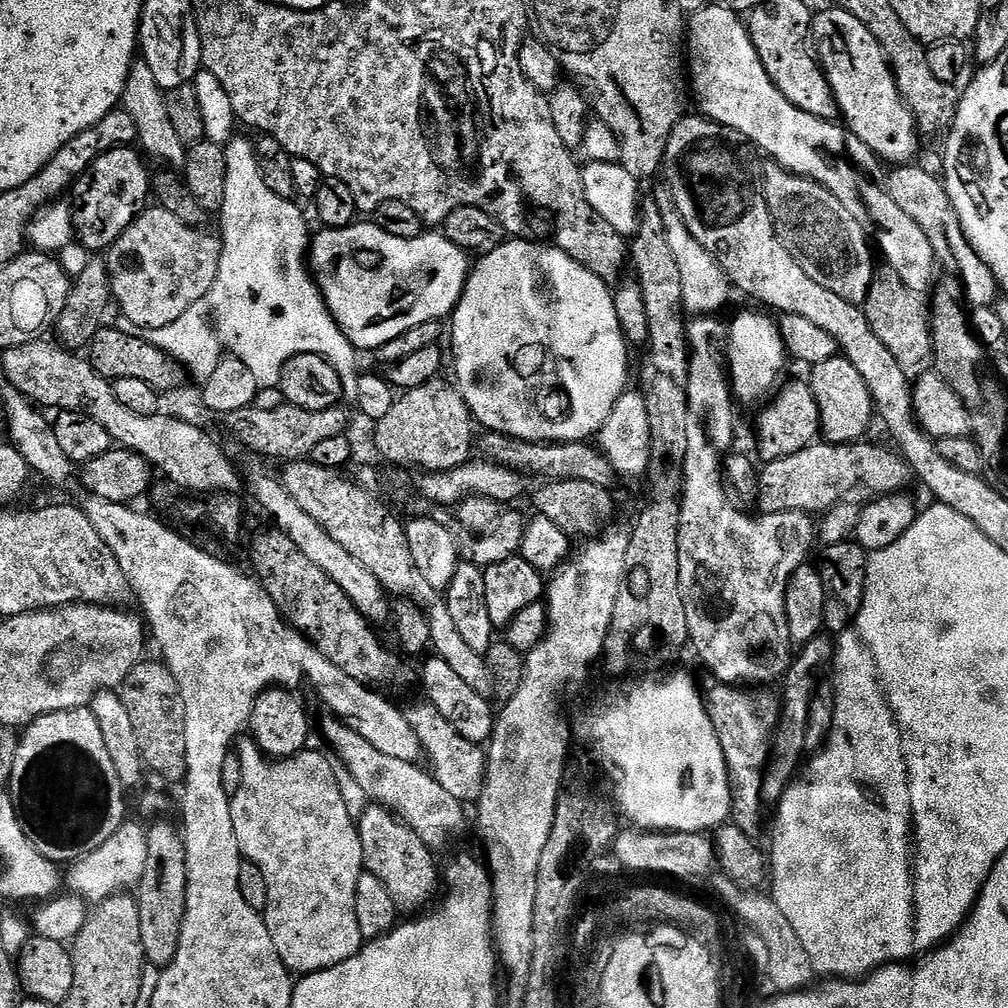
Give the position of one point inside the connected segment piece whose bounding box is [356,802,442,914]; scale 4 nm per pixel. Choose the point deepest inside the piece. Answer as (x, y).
(392, 852)

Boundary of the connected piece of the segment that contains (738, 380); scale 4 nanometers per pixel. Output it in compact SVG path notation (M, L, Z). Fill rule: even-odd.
M744 312L733 322L728 332L726 368L730 373L731 390L740 404L756 404L764 399L767 401L781 387L780 375L784 367L790 364L790 352L786 347L784 333L779 323L771 315L768 316Z

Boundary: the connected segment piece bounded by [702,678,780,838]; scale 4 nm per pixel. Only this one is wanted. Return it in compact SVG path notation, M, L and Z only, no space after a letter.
M708 678L702 684L704 709L714 726L714 734L718 736L718 742L722 746L724 761L728 767L728 789L732 795L731 823L748 837L756 838L760 832L760 823L763 822L763 812L766 805L762 798L762 782L764 781L764 768L768 765L768 754L772 751L772 737L776 735L776 727L780 721L780 696L772 693L768 686L737 686L723 684L715 678Z

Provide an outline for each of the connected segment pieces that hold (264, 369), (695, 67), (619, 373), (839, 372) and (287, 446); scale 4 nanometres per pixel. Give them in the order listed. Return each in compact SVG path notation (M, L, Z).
M233 138L226 145L224 153L226 154L226 198L222 202L218 213L218 219L220 219L218 239L221 245L218 278L214 282L214 286L206 294L206 298L194 302L194 306L190 306L190 310L186 310L186 314L182 314L182 318L178 318L178 322L170 322L170 326L143 328L134 322L121 319L118 327L126 334L134 334L138 338L142 338L142 342L150 342L150 346L158 346L158 350L162 350L166 354L173 356L184 368L185 373L191 379L193 376L197 382L208 380L210 374L214 374L214 366L218 366L218 362L226 355L226 350L231 355L237 356L242 362L246 362L246 366L250 366L250 371L254 373L254 378L258 378L261 388L274 388L279 385L282 370L291 356L297 356L298 354L318 354L330 361L334 366L334 370L338 370L338 378L342 378L342 386L344 387L344 400L355 402L358 398L358 378L362 375L362 368L360 368L359 362L356 361L358 349L350 343L346 338L346 334L337 326L336 320L330 314L328 305L324 303L324 295L320 293L320 288L317 286L315 280L313 280L309 265L306 263L310 256L310 231L308 232L308 224L304 221L304 212L299 208L301 205L286 198L278 198L278 194L274 194L274 190L270 190L270 186L266 186L266 182L262 182L260 164L256 161L256 149L251 139L240 140L240 138Z
M710 6L691 15L686 28L686 66L693 99L695 103L697 100L701 108L699 111L707 119L738 130L759 151L765 151L770 155L768 157L780 167L796 176L814 180L830 190L842 202L842 206L846 207L867 230L879 253L881 250L886 258L885 263L897 271L902 282L906 283L910 290L925 295L933 289L936 282L934 272L938 269L933 247L925 231L912 218L907 217L891 197L887 173L880 158L841 123L820 119L793 106L766 74L765 67L758 58L758 52L754 50L748 27L737 13L730 8Z
M509 239L500 244L493 252L483 253L480 260L471 265L468 281L464 283L464 292L460 295L455 309L450 317L452 323L452 352L456 355L456 377L460 393L472 411L475 423L488 432L498 432L514 439L530 443L560 444L591 441L602 430L606 418L610 418L610 410L614 410L614 402L629 387L628 384L628 351L630 345L624 339L618 326L618 314L614 310L613 289L598 278L586 266L574 262L562 250L545 246L531 240Z
M842 354L815 365L811 372L810 385L821 414L820 436L830 444L863 441L872 420L874 424L872 395L866 386L866 378L862 378L862 374L858 374L856 367L850 366L850 362Z
M285 402L278 410L258 410L254 406L234 410L227 413L223 420L229 434L257 457L267 458L269 461L295 462L309 459L314 448L326 439L338 438L349 431L348 416L342 409L343 407L337 406L330 410L311 412Z

